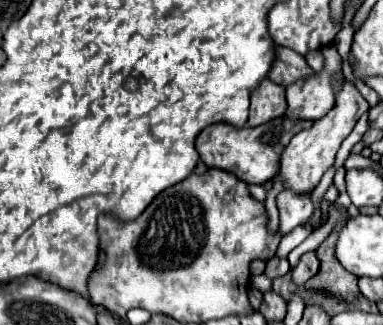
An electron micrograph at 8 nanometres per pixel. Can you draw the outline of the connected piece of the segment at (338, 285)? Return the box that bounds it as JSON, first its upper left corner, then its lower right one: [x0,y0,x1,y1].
[304,229,360,301]

